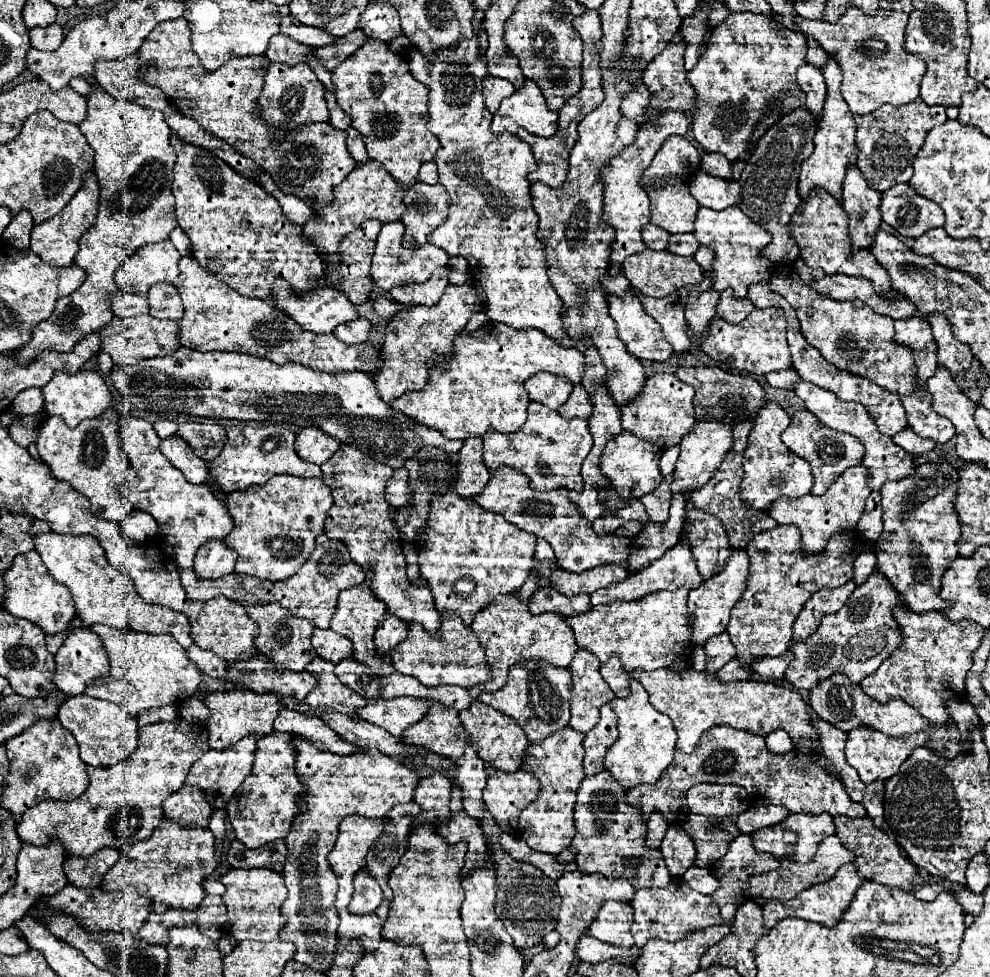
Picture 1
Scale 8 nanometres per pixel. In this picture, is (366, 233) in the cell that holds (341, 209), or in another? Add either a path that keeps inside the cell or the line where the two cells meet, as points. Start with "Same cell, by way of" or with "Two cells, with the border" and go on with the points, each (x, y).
Two cells, with the border (330, 274), (342, 262), (339, 248), (342, 239), (345, 239), (346, 235), (354, 232), (367, 220), (379, 220), (383, 224)

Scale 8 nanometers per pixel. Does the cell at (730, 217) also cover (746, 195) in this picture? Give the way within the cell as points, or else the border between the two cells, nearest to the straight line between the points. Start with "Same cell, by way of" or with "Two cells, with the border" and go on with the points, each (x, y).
Two cells, with the border (700, 207), (719, 210), (737, 205), (753, 222), (756, 222), (769, 232)

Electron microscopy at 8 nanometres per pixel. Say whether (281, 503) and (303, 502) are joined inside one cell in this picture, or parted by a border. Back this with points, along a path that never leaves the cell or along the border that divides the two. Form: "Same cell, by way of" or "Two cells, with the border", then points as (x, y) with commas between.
Same cell, by way of (292, 493)

